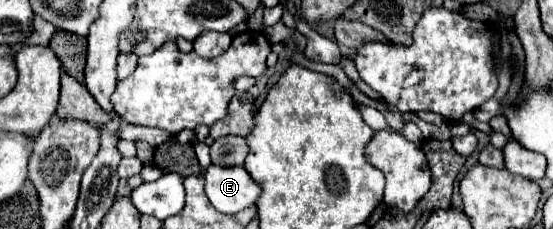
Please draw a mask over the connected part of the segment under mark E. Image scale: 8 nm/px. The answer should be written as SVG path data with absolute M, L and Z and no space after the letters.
M212 163L202 175L206 181L206 197L220 213L238 213L254 205L260 195L260 187L244 167L220 167Z

